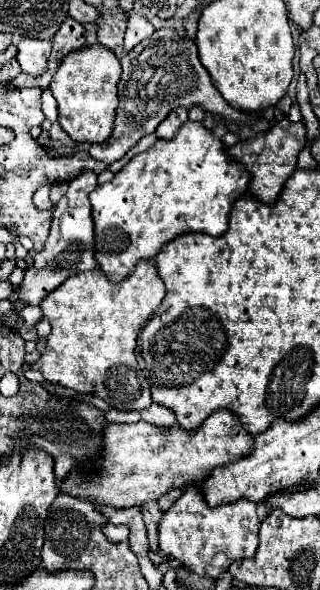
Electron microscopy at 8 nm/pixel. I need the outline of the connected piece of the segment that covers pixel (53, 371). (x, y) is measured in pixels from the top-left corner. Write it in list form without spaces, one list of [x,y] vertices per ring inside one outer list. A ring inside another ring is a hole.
[[[139,261],[135,271],[119,285],[107,281],[99,269],[69,277],[39,303],[43,315],[51,321],[51,333],[45,353],[31,369],[41,371],[47,383],[63,385],[77,393],[93,393],[117,411],[147,409],[153,399],[147,379],[137,369],[135,339],[163,297],[163,281],[153,261]]]

